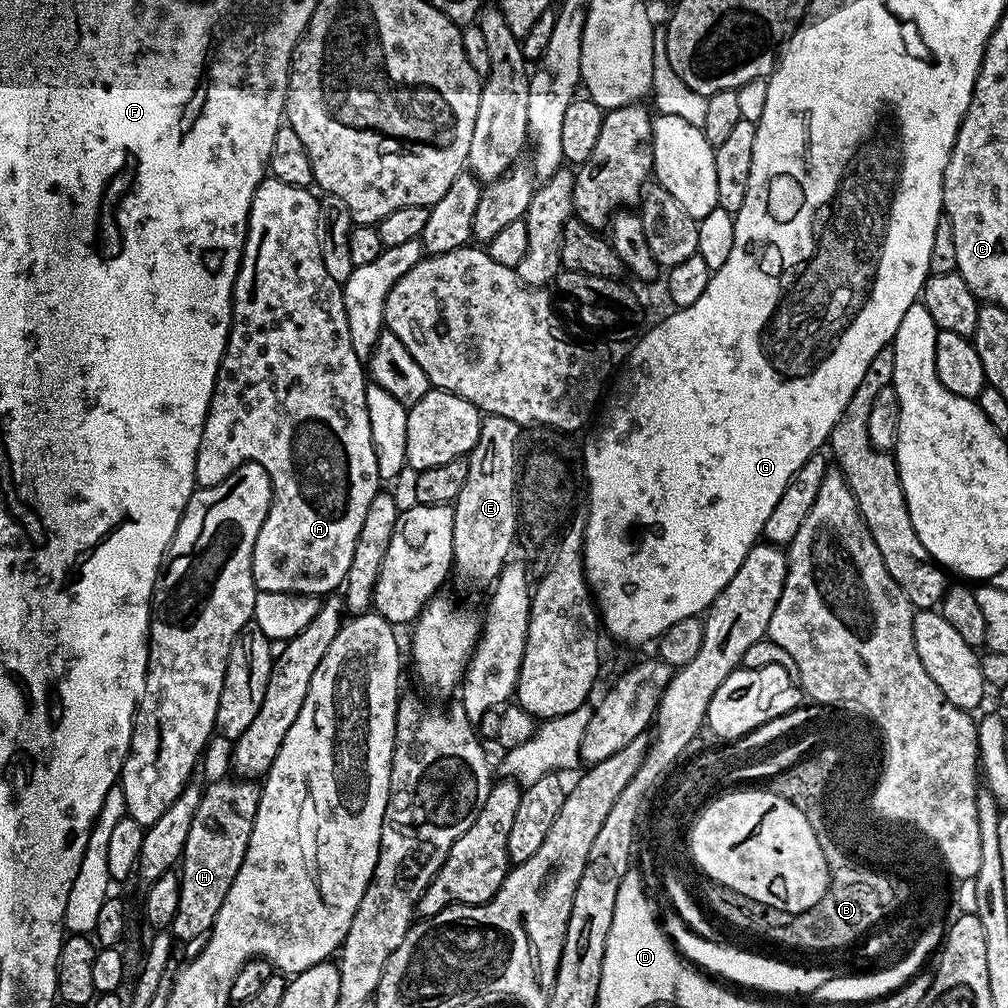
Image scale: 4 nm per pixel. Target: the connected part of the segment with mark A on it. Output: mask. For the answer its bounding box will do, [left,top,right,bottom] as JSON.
[196,178,382,597]

